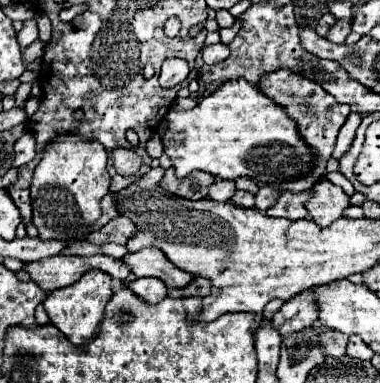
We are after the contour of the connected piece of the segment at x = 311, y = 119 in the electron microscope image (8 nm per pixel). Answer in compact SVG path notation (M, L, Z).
M276 69L272 73L266 73L266 75L260 77L256 87L268 99L272 99L276 105L280 105L288 113L288 117L292 121L296 121L302 141L306 141L306 145L310 145L310 149L314 149L314 169L310 169L310 177L302 177L302 181L286 181L286 185L272 185L272 187L278 189L278 191L294 191L294 193L310 189L312 183L318 181L324 175L324 171L326 171L326 161L332 155L332 149L334 149L334 143L336 143L336 135L338 135L340 127L344 125L346 117L350 115L350 105L340 105L318 83L298 75L292 69Z

